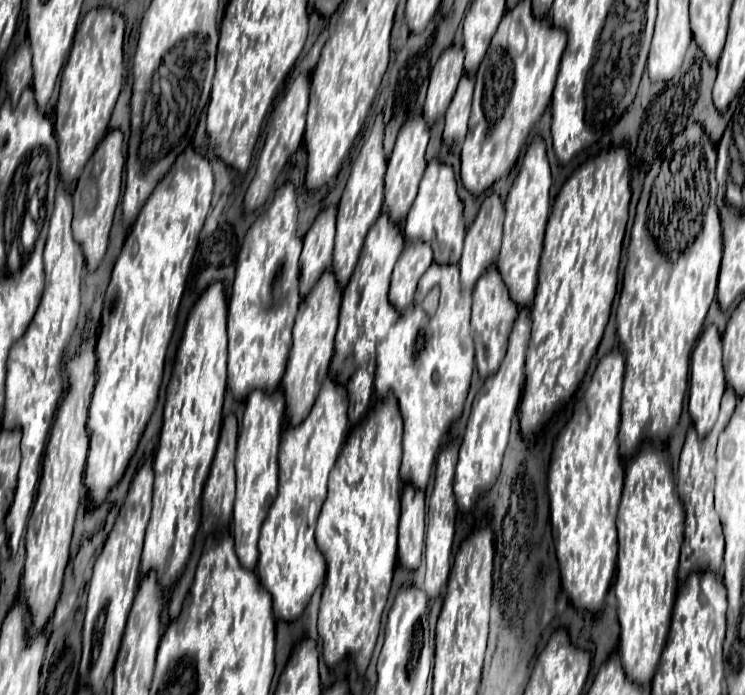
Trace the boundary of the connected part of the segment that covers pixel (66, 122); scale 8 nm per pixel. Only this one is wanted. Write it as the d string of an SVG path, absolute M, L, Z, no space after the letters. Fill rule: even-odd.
M94 8L90 10L82 24L78 26L76 38L74 38L74 50L70 52L70 58L62 70L62 88L60 98L56 104L56 138L60 148L60 178L66 188L74 188L84 166L88 164L90 156L94 154L94 148L102 142L102 136L108 132L110 116L116 106L116 100L122 90L122 78L124 78L124 18L118 12L112 12L110 8Z

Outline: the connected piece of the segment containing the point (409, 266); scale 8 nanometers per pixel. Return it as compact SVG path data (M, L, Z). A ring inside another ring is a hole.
M408 242L402 256L398 258L394 272L392 272L392 284L390 284L390 304L402 312L408 308L414 300L416 286L424 272L432 264L432 248L426 242Z

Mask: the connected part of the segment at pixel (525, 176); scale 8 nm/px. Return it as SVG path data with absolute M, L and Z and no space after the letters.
M534 138L534 142L528 146L528 152L522 160L520 174L514 180L506 200L504 240L502 240L502 250L498 258L498 270L518 308L528 308L534 300L542 240L544 240L544 230L550 216L550 186L552 186L552 176L550 176L550 166L546 158L546 146L540 138Z

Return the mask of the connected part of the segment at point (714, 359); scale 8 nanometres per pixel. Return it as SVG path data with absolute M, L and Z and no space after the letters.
M712 324L702 332L692 352L692 364L690 364L690 406L688 408L700 438L706 438L710 434L710 428L716 424L724 390L726 390L726 380L722 370L722 340L716 326Z

